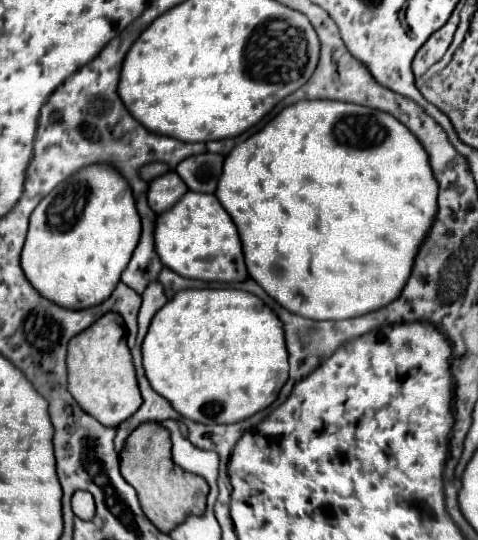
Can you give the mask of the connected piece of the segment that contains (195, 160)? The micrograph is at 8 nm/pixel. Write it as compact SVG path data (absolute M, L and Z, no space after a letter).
M197 154L181 160L175 168L175 172L181 176L181 180L187 184L193 192L215 192L217 180L221 176L223 156L221 154Z

